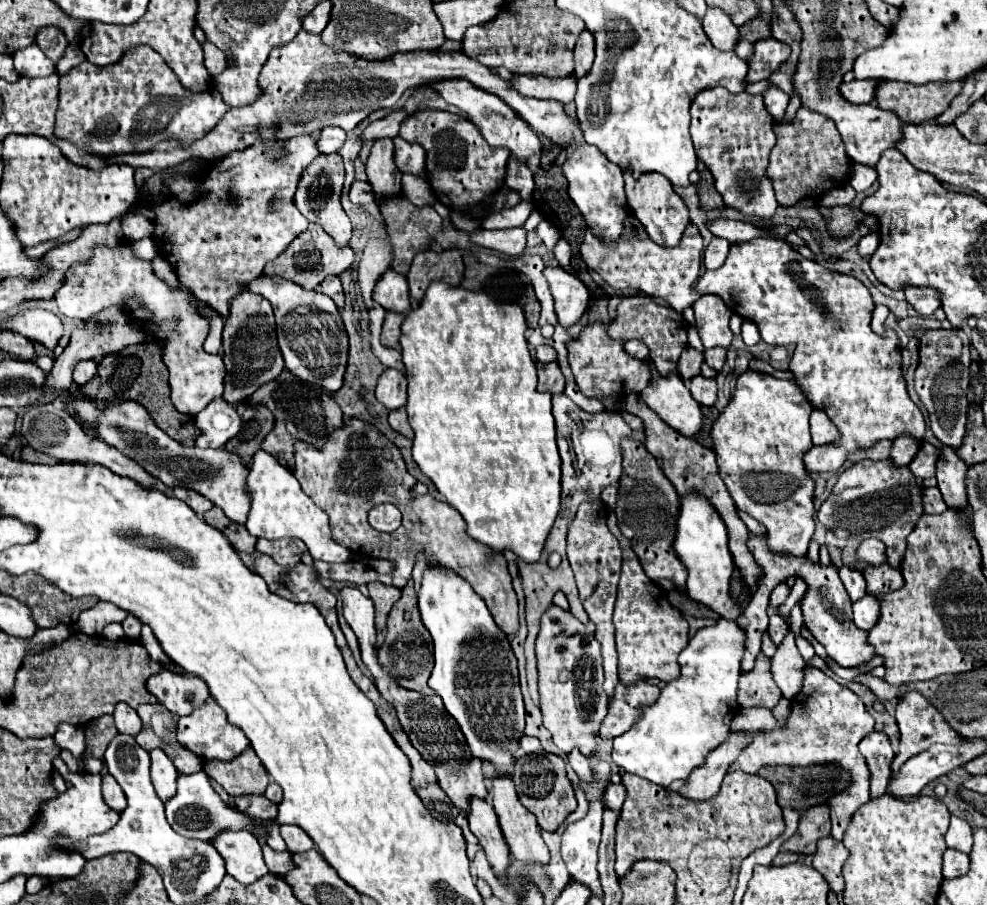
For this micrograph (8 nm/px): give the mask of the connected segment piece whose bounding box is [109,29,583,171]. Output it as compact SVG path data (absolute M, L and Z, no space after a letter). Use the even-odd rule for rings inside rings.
M301 29L293 41L275 47L269 53L269 59L259 73L261 95L257 97L257 101L247 107L229 109L223 121L211 131L211 135L197 143L191 143L189 147L165 141L161 143L161 147L157 147L157 151L145 151L145 155L113 155L113 159L109 159L109 165L125 163L135 169L149 167L153 171L163 171L165 167L173 167L177 163L183 163L185 159L209 159L209 151L211 159L225 157L233 151L243 151L243 147L251 147L257 141L257 133L261 139L269 141L289 139L293 135L313 135L329 125L351 131L369 113L383 107L395 107L403 91L441 79L467 79L475 87L481 87L483 91L489 91L499 99L505 99L505 103L509 103L509 107L513 107L513 111L517 111L517 115L521 115L521 119L525 119L525 123L529 123L539 137L545 137L557 145L583 139L577 119L569 119L563 113L563 103L521 97L521 93L517 93L505 79L495 73L495 69L479 65L477 61L465 57L459 51L411 51L391 55L383 61L367 61L357 59L347 51L327 47L321 41L321 35L313 35ZM209 137L211 141L207 141Z

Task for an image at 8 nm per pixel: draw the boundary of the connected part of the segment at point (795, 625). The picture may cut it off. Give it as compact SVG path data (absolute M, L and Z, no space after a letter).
M802 599L792 608L792 610L790 612L791 631L793 632L795 638L797 638L797 637L799 637L799 635L801 635L801 628L803 626L801 601L802 601Z

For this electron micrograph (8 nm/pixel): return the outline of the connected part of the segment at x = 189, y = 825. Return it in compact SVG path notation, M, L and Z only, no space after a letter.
M199 771L195 775L179 775L177 779L177 795L165 803L167 807L167 821L175 833L191 839L209 841L215 839L221 831L251 831L255 819L243 815L237 807L227 805L219 793L211 787L209 777Z

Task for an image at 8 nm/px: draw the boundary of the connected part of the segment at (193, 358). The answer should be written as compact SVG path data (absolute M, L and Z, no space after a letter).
M123 241L117 247L97 245L91 259L73 263L55 301L63 315L79 321L89 321L99 311L119 305L135 319L135 323L153 331L153 341L161 345L163 363L169 369L171 401L179 413L195 417L211 403L211 399L221 397L225 363L221 357L203 351L203 341L209 335L209 319L193 307L191 291L183 283L173 287L157 277L151 261L137 257L129 241Z

